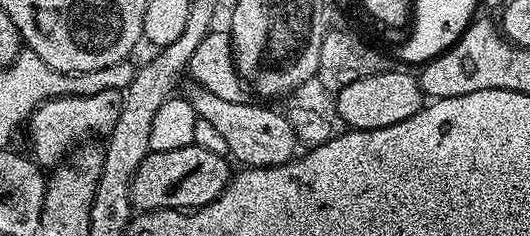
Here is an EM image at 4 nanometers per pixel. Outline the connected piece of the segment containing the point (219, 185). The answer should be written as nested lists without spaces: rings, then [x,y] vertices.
[[[191,145],[171,148],[171,152],[150,152],[139,164],[133,177],[131,197],[138,211],[198,210],[211,204],[227,188],[231,162],[226,155],[207,152],[207,148]]]

